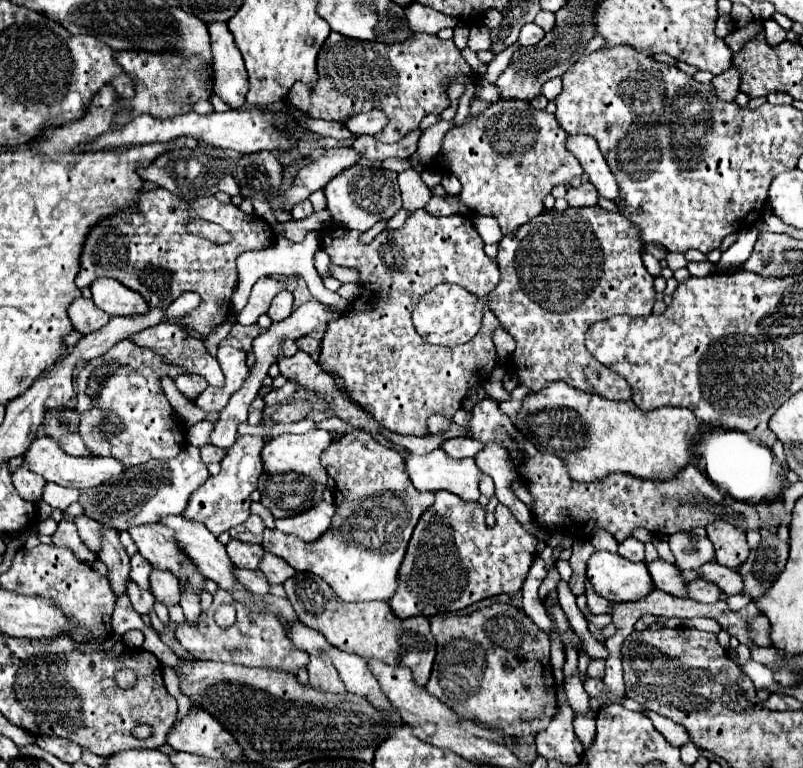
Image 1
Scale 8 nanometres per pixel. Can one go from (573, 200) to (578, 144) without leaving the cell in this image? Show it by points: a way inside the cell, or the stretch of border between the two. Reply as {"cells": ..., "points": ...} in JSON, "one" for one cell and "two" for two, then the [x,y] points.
{"cells":"two","points":[[585,178],[590,183],[592,183],[594,187],[596,187],[599,196]]}

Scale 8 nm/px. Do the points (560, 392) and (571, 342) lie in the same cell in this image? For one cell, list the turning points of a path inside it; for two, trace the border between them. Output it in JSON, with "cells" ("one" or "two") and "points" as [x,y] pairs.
{"cells":"two","points":[[529,392],[539,393],[548,385],[556,381],[563,381],[582,391],[615,400]]}

